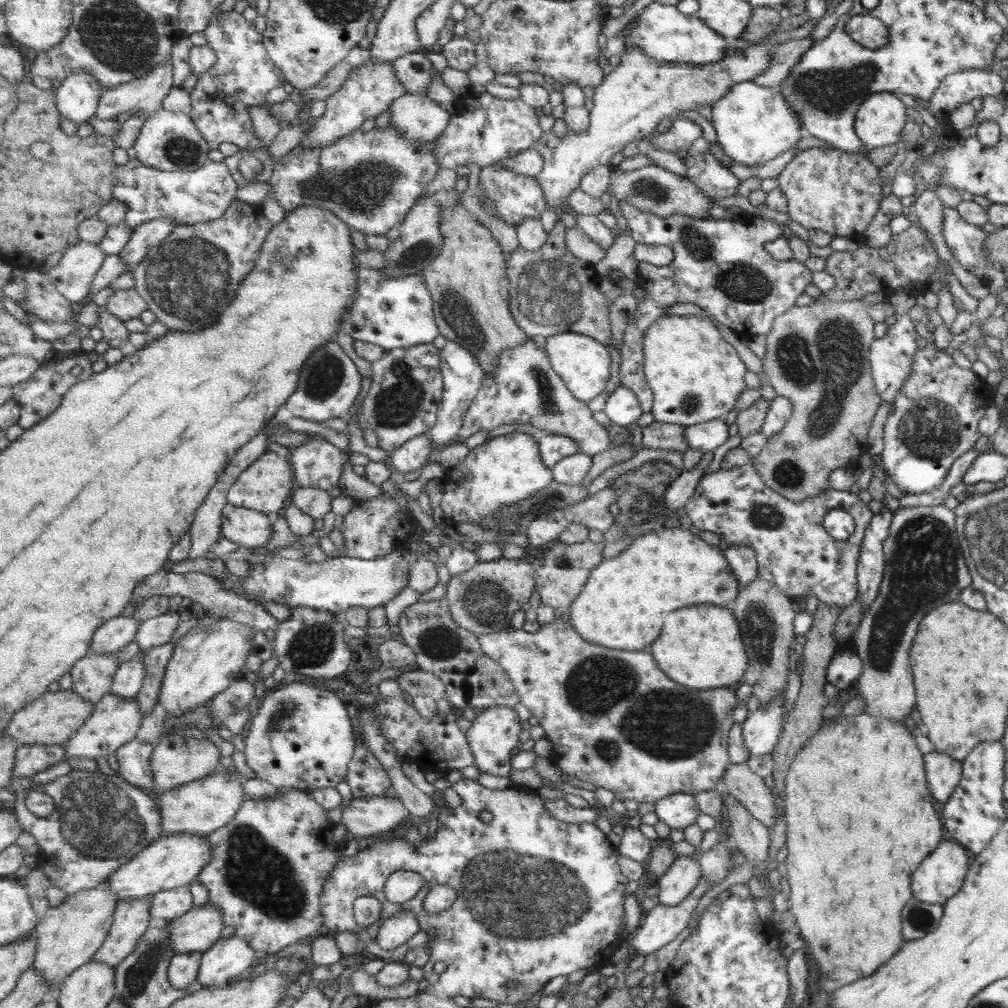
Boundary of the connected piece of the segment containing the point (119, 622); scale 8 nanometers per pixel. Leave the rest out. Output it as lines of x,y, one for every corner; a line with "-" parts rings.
135,616
113,618
102,625
94,639
93,652
96,654
119,654
138,638
140,620

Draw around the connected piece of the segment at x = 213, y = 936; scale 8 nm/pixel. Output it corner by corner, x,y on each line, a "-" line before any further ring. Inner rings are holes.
209,903
167,923
171,948
176,955
209,952
221,939
225,921
222,912

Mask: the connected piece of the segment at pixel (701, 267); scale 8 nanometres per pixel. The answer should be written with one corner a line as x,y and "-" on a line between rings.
618,205
634,231
636,242
664,244
670,246
675,254
670,265
641,264
639,283
645,290
645,297
634,322
626,331
620,351
622,385
637,394
645,412
652,413
655,393
646,374
644,338
652,324
670,315
668,310
672,306
686,302
697,304
719,324
751,339
754,335
767,335
772,330
774,319
796,304
798,296
812,282
812,272
794,258
776,260
768,253
773,240
783,236
782,228
775,220
756,216
750,223
739,219
702,220
684,214
662,218
658,211
643,206

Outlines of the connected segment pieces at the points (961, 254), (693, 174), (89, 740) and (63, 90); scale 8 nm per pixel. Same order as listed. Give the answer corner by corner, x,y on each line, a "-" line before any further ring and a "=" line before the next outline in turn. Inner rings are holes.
944,206
944,241
952,256
962,264
962,268
974,270
987,264
984,240
988,233
978,225
970,224
954,209
=
709,152
688,156
688,177
698,184
707,196
727,198
736,195
741,180
722,165
717,157
=
110,692
104,696
100,704
96,705
96,711
86,721
86,725
82,726
80,731
70,739
70,742
65,744
68,757
96,759
116,755
122,746
126,746
136,739
136,734
142,728
144,716
138,697
122,698
122,696
=
76,72
57,90
61,116
78,125
97,116
105,89
90,72

